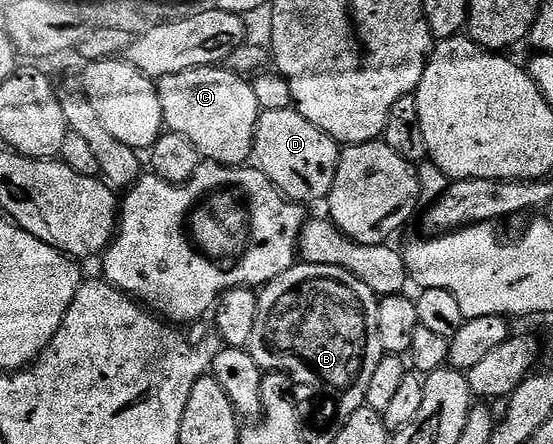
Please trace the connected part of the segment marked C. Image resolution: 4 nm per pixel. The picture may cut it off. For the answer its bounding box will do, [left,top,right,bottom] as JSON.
[156,66,262,167]

